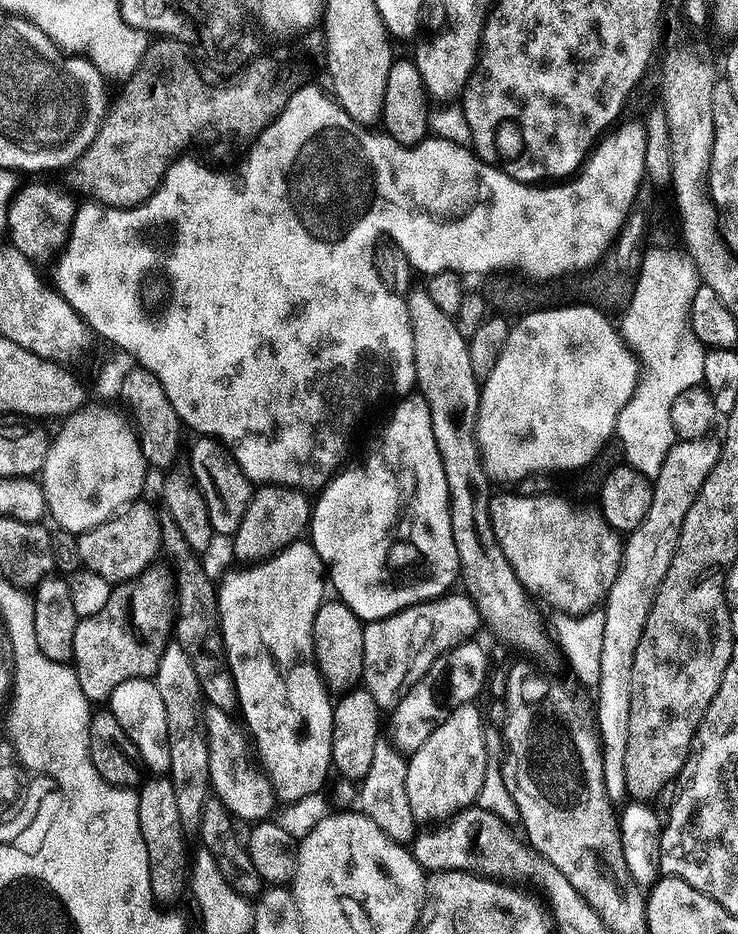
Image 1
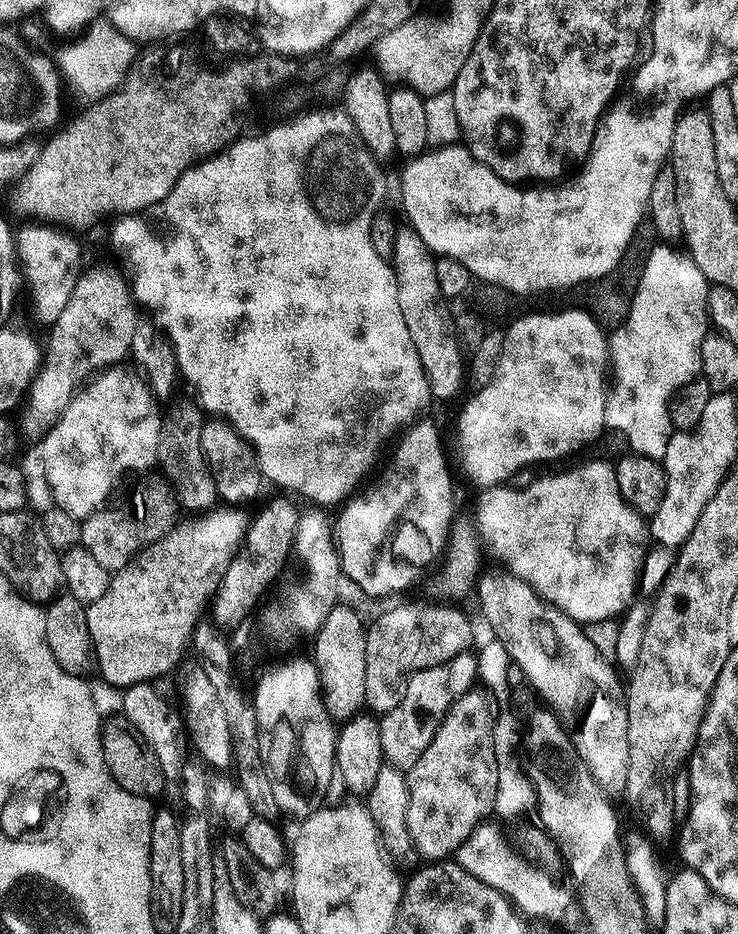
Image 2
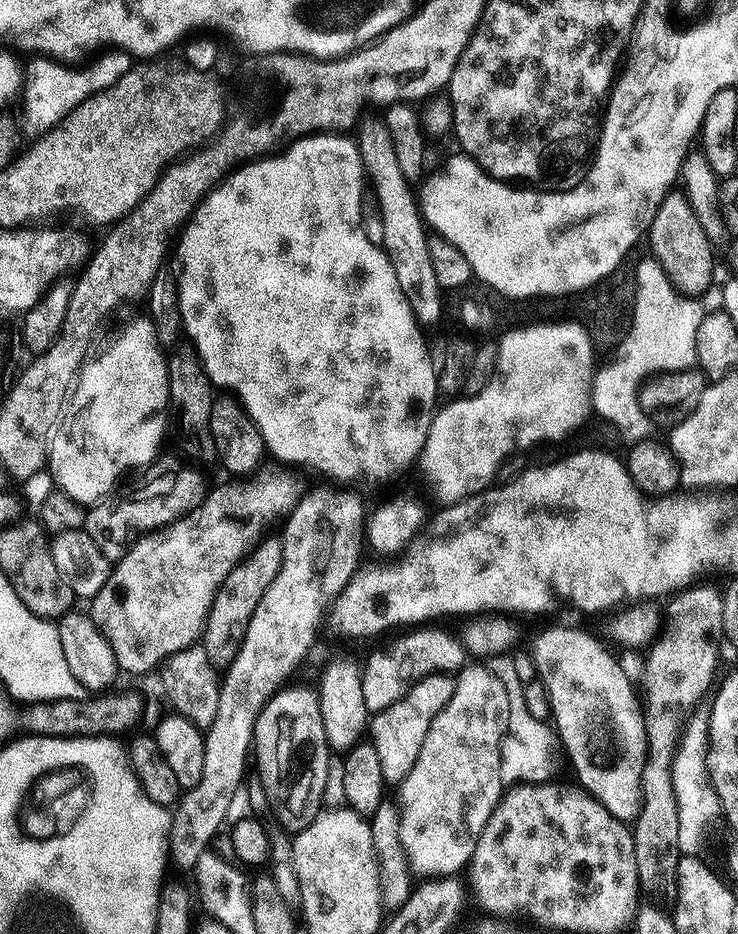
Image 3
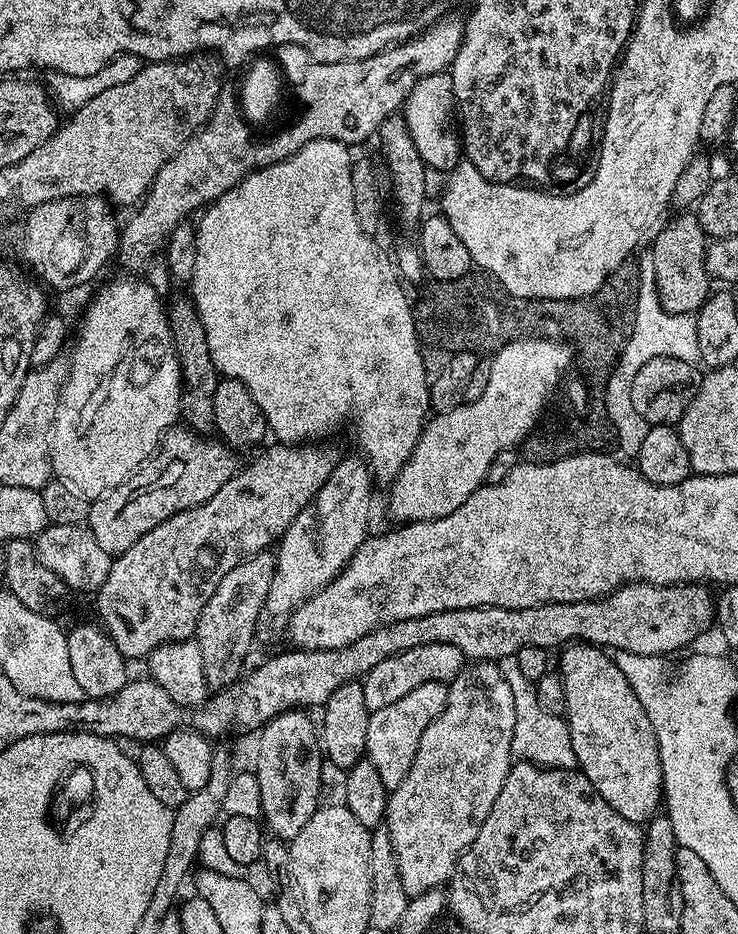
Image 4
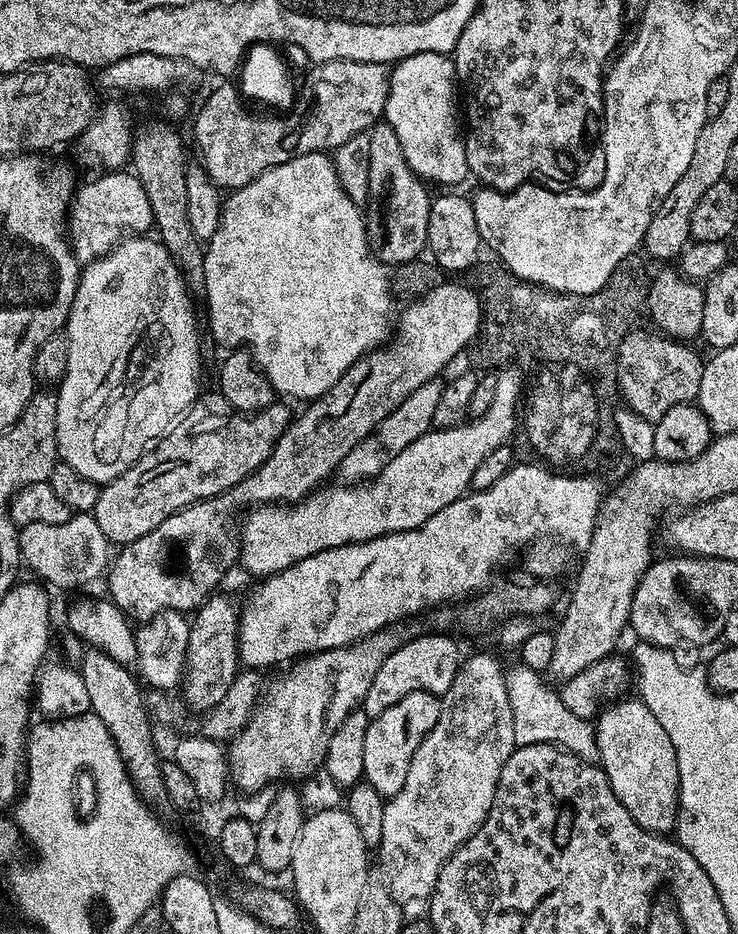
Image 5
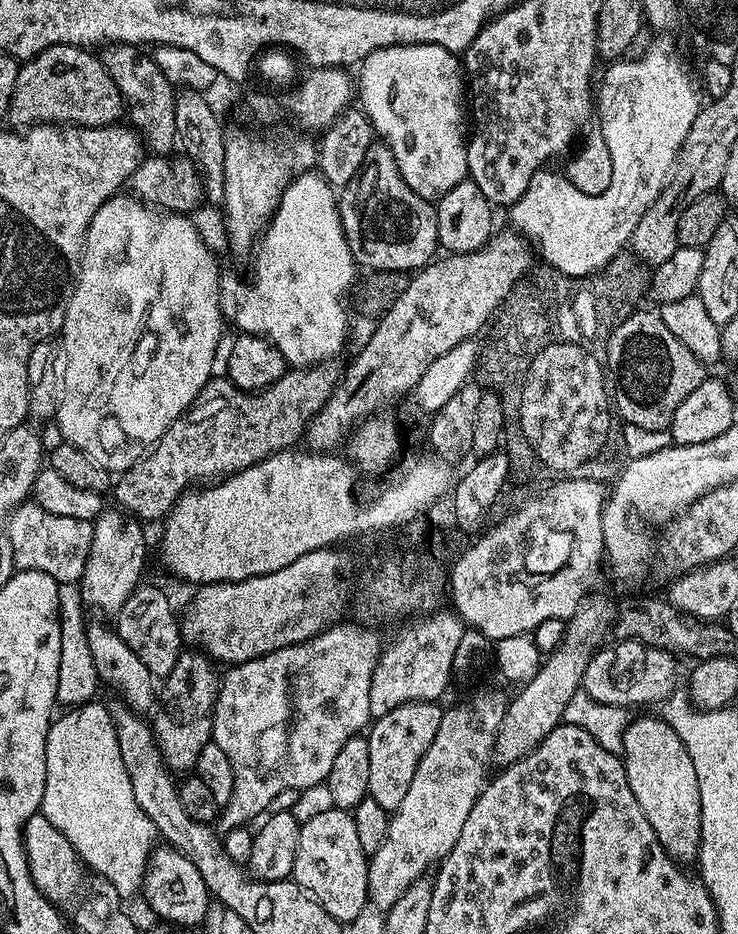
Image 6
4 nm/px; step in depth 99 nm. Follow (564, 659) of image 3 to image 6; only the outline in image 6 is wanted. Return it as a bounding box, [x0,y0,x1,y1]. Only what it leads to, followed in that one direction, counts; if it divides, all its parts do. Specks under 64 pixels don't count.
[622,718,700,866]

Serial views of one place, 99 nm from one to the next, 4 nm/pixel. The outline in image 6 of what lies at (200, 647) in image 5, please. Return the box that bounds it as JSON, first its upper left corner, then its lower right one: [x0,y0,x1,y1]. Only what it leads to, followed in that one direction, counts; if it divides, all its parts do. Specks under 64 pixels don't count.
[154,650,222,774]

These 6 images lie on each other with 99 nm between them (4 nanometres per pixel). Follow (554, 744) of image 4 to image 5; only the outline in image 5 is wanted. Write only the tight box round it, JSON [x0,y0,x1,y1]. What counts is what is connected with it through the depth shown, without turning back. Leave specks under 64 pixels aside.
[504,662,600,763]

